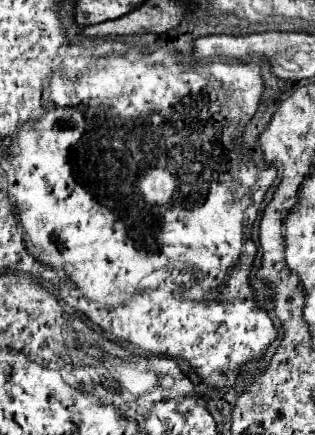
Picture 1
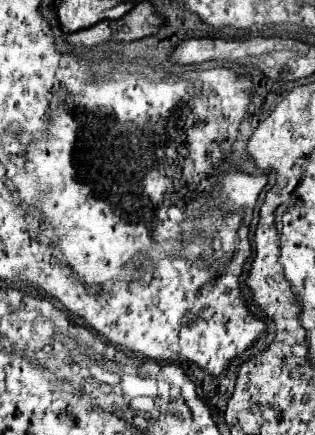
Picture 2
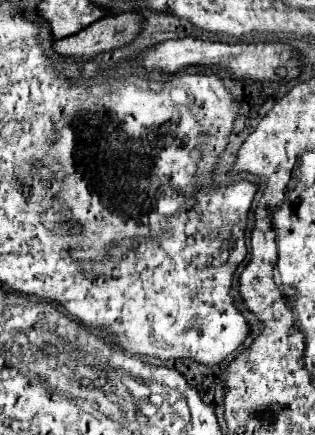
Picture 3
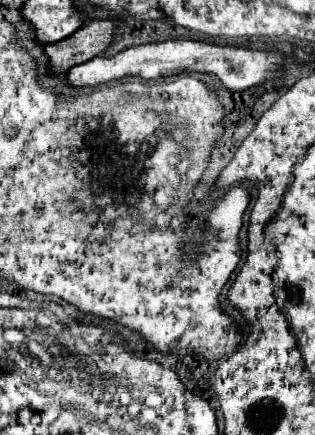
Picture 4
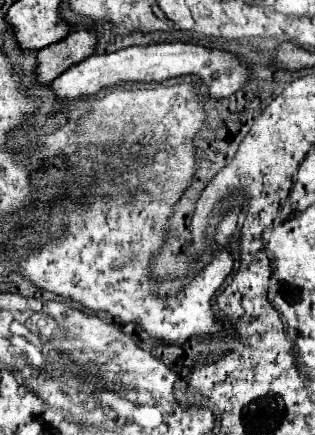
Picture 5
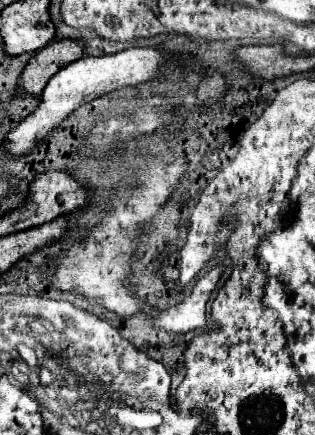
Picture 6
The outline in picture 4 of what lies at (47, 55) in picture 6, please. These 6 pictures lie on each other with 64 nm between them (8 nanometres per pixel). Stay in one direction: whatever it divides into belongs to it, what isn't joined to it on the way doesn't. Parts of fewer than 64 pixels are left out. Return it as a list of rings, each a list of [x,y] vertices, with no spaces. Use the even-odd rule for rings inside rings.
[[[92,20],[72,36],[48,44],[46,54],[50,58],[50,68],[56,74],[68,72],[72,66],[88,62],[90,58],[108,50],[116,36],[114,20]]]

